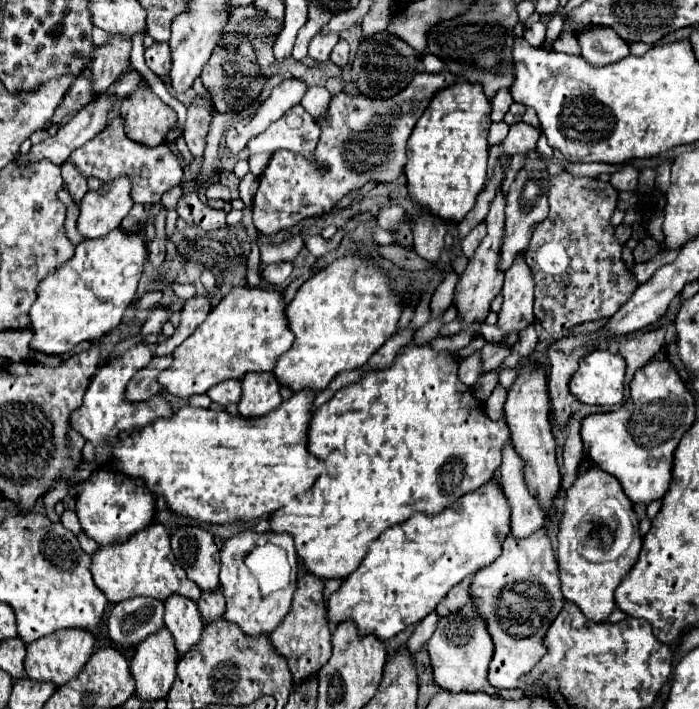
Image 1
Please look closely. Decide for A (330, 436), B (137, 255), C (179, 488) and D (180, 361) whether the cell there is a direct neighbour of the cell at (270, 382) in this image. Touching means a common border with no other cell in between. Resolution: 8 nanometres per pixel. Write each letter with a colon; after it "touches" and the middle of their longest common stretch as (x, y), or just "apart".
A: apart
B: apart
C: touches (260, 415)
D: touches (255, 371)

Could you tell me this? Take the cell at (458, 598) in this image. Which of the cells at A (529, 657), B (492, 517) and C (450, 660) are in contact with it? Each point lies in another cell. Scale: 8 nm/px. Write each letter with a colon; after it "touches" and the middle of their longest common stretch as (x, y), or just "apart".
A: touches (469, 588)
B: touches (451, 588)
C: touches (456, 612)

